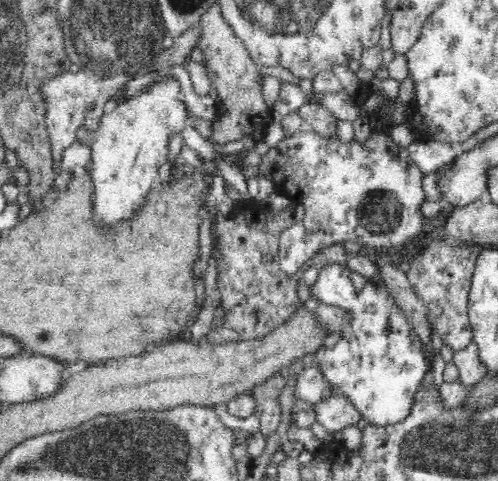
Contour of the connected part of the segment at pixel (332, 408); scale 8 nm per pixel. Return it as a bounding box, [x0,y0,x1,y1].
[313,391,362,433]

